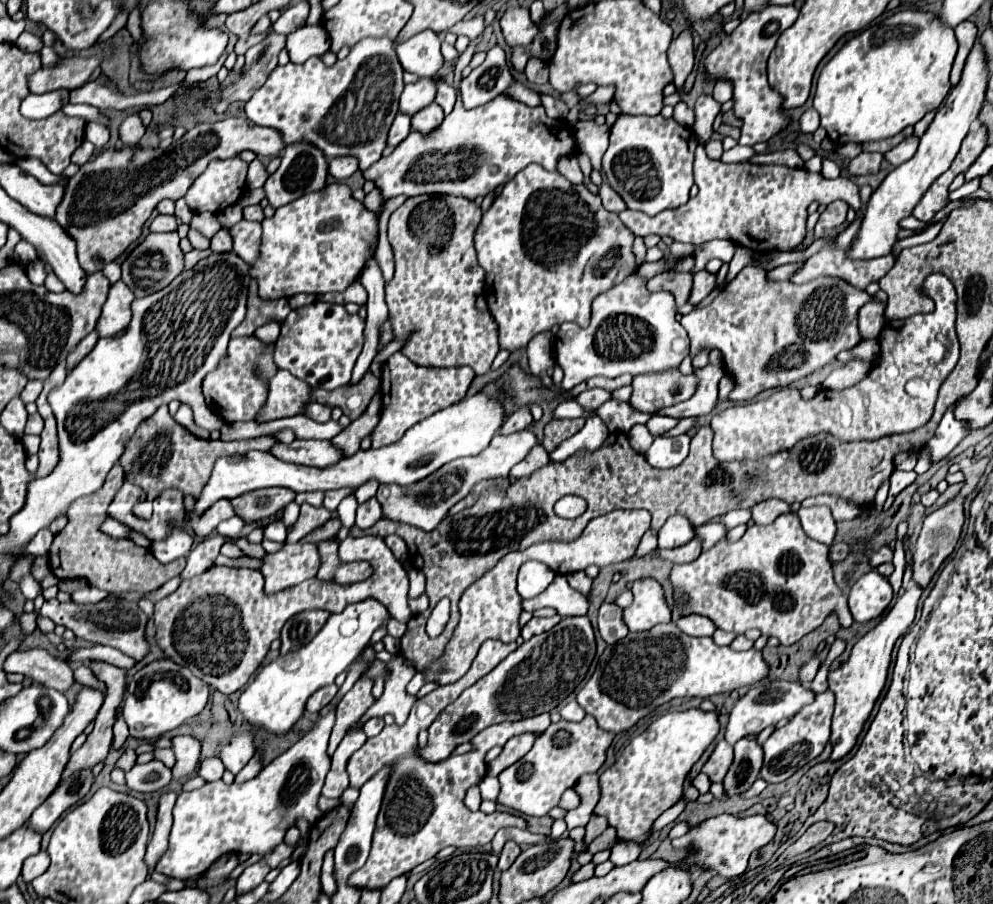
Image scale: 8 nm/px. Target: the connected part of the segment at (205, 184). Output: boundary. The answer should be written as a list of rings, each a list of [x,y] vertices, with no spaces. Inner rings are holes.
[[[241,158],[215,160],[207,166],[193,186],[189,188],[185,202],[193,212],[211,212],[219,214],[225,208],[233,206],[245,192],[249,164]]]

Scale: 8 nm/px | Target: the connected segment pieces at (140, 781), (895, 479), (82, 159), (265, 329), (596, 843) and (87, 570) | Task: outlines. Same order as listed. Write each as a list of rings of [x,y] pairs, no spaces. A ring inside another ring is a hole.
[[[151,760],[147,764],[135,764],[125,772],[125,784],[135,792],[155,792],[169,784],[171,770],[161,760]]]
[[[911,470],[911,472],[895,472],[893,476],[890,476],[890,486],[887,499],[883,504],[883,511],[889,509],[889,506],[891,506],[893,500],[895,500],[895,496],[897,496],[903,488],[907,488],[915,478],[917,478],[917,474],[915,474],[913,470]]]
[[[86,141],[85,144],[83,142],[82,145],[79,148],[77,148],[77,150],[75,150],[75,152],[72,154],[71,162],[80,166],[85,164],[85,162],[87,162],[88,159],[90,159],[89,157],[91,157],[93,153],[93,151],[88,151],[88,149],[89,147],[87,147]]]
[[[267,322],[265,326],[261,326],[261,328],[255,330],[255,338],[261,340],[263,344],[275,342],[277,336],[279,336],[279,322]]]
[[[609,827],[588,846],[587,850],[591,852],[592,855],[594,855],[601,850],[612,848],[616,842],[616,830],[614,830],[612,827]]]
[[[115,464],[113,470],[107,474],[101,490],[93,492],[91,496],[77,498],[77,502],[73,502],[73,506],[69,506],[69,510],[67,510],[69,524],[55,536],[51,552],[49,552],[49,564],[53,568],[51,572],[59,580],[81,578],[99,590],[105,590],[111,594],[125,594],[125,592],[157,590],[167,580],[171,580],[173,576],[179,576],[183,572],[186,564],[184,558],[164,565],[155,560],[147,548],[135,546],[127,538],[109,538],[107,534],[101,534],[99,522],[103,522],[107,518],[107,508],[117,494],[117,490],[121,488],[121,484],[123,484],[123,470],[119,464]],[[57,566],[61,570],[55,570]]]

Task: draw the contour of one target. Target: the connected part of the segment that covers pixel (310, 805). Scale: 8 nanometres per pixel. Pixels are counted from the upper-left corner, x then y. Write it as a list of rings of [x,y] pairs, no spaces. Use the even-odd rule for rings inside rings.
[[[335,708],[287,752],[267,764],[257,778],[245,784],[225,784],[223,780],[215,780],[203,784],[199,790],[181,792],[173,808],[169,846],[157,860],[155,870],[169,878],[193,878],[207,872],[215,860],[229,852],[267,854],[283,842],[287,828],[293,826],[299,816],[307,818],[311,824],[317,822],[321,818],[317,798],[321,796],[331,764],[331,758],[327,756],[327,742],[333,724]]]

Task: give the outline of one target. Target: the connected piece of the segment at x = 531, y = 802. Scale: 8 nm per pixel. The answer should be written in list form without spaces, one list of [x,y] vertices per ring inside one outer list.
[[[585,716],[581,722],[559,720],[557,724],[551,724],[537,736],[533,748],[519,762],[499,774],[501,789],[497,804],[525,816],[545,816],[559,804],[561,794],[575,786],[581,774],[593,774],[603,766],[613,736],[613,732],[601,730],[591,716]]]

